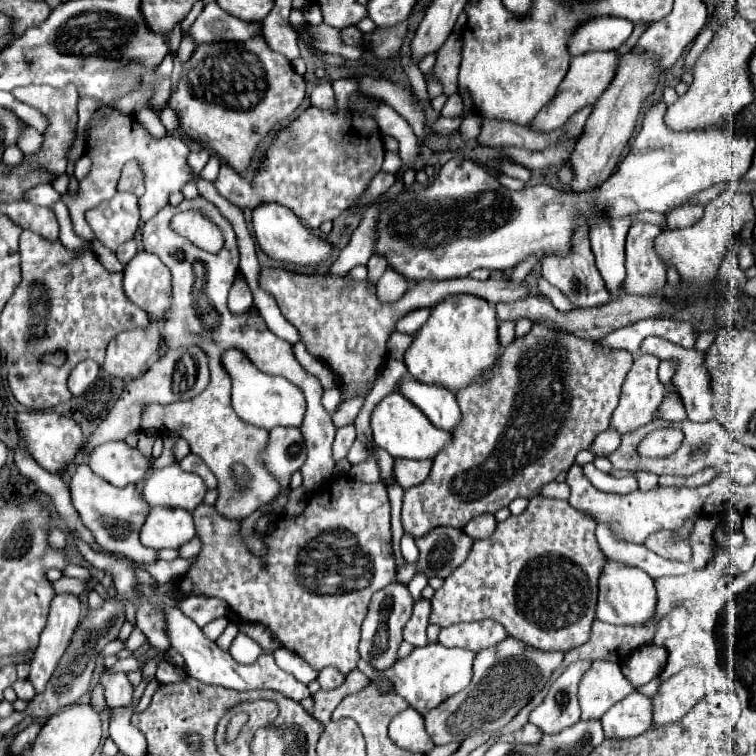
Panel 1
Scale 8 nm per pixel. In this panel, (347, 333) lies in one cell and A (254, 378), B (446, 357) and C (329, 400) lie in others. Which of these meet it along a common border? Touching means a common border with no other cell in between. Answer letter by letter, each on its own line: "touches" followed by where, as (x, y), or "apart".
A: apart
B: touches (464, 294)
C: touches (339, 393)

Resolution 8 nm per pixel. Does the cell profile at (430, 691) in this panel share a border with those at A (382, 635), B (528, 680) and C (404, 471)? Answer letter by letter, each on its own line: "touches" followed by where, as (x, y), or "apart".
A: touches (374, 666)
B: touches (459, 690)
C: apart

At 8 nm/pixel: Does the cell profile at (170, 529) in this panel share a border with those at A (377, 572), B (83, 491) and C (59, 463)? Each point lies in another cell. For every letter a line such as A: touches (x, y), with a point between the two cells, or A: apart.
A: touches (193, 523)
B: touches (140, 531)
C: apart

